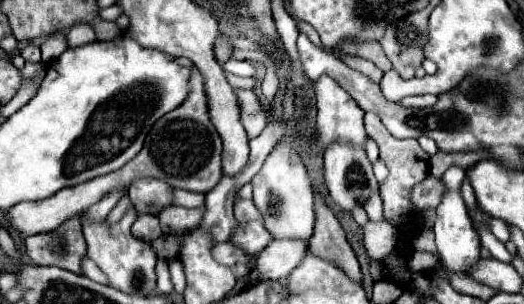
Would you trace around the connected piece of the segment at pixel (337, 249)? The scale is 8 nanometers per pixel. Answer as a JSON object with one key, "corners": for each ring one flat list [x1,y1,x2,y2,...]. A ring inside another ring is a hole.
{"corners":[[315,192,315,232,311,236,311,254,337,262,353,280,361,280,359,262,345,240,345,232,327,206,325,198]]}

